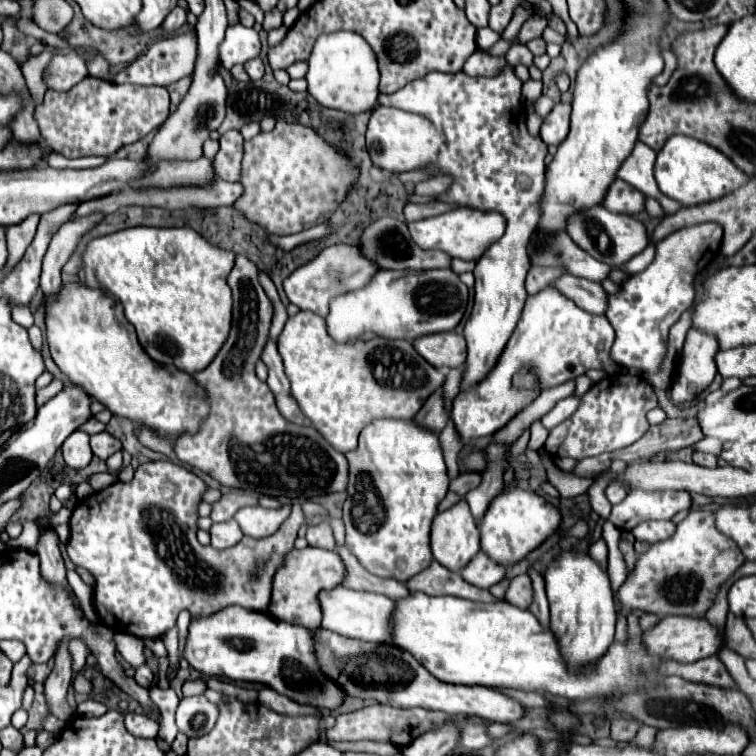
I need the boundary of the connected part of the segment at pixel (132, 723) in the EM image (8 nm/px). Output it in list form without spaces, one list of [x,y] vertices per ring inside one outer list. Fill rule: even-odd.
[[[126,712],[124,714],[124,724],[128,728],[130,734],[140,736],[140,738],[154,738],[158,734],[158,724],[152,722],[148,716],[144,714],[136,714],[136,712]]]

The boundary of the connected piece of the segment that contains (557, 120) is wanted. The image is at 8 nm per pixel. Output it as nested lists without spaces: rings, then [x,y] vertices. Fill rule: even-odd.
[[[558,102],[554,110],[544,118],[540,128],[540,138],[548,146],[558,146],[570,132],[570,104]]]

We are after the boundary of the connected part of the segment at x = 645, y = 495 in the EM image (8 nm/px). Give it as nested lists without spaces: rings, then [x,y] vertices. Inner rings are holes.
[[[632,488],[628,496],[612,506],[610,522],[618,530],[632,530],[644,520],[670,520],[680,510],[690,510],[690,494],[684,490],[638,490]]]

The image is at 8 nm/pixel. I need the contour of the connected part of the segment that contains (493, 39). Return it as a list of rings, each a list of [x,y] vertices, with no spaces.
[[[478,28],[478,30],[476,30],[476,40],[478,40],[478,48],[488,50],[488,48],[492,48],[500,38],[498,38],[498,34],[492,32],[490,28]]]

